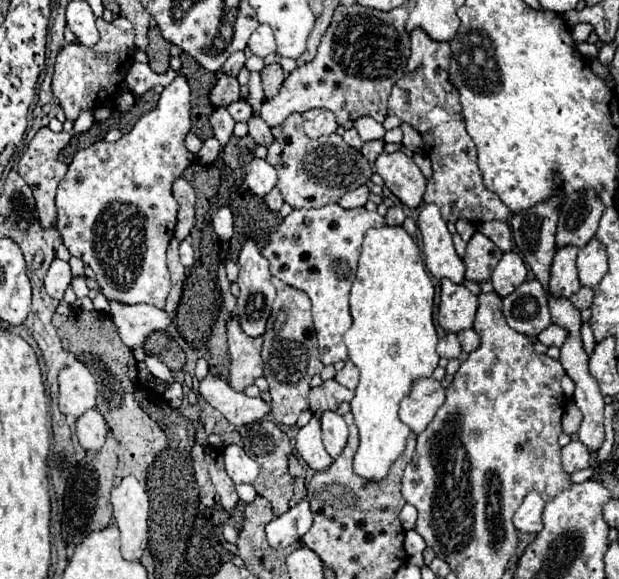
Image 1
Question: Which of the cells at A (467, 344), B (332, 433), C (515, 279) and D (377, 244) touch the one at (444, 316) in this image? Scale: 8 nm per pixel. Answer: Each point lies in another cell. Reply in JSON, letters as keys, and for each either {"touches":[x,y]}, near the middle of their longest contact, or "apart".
{"A":{"touches":[463,329]},"B":"apart","C":"apart","D":{"touches":[434,313]}}

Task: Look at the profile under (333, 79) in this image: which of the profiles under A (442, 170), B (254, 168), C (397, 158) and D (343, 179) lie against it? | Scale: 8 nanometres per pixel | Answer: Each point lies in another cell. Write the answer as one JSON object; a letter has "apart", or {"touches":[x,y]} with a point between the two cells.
{"A":{"touches":[402,74]},"B":"apart","C":"apart","D":{"touches":[291,114]}}

